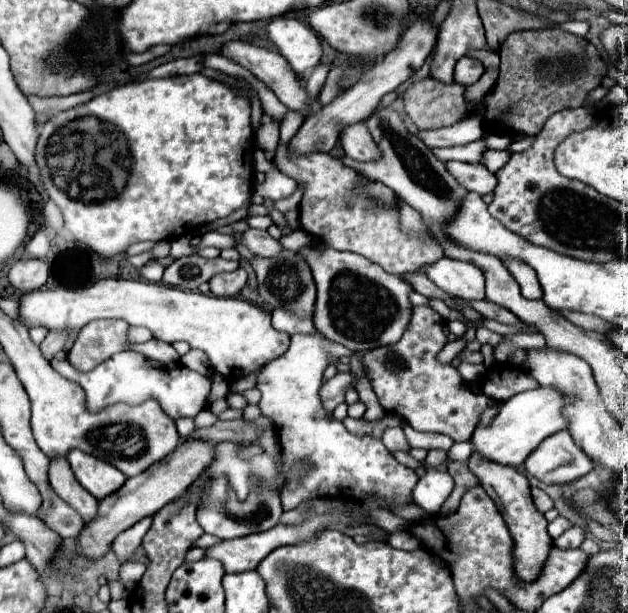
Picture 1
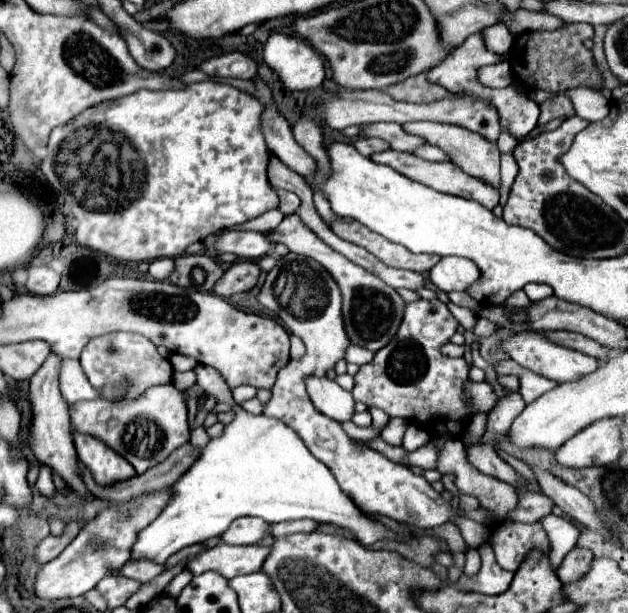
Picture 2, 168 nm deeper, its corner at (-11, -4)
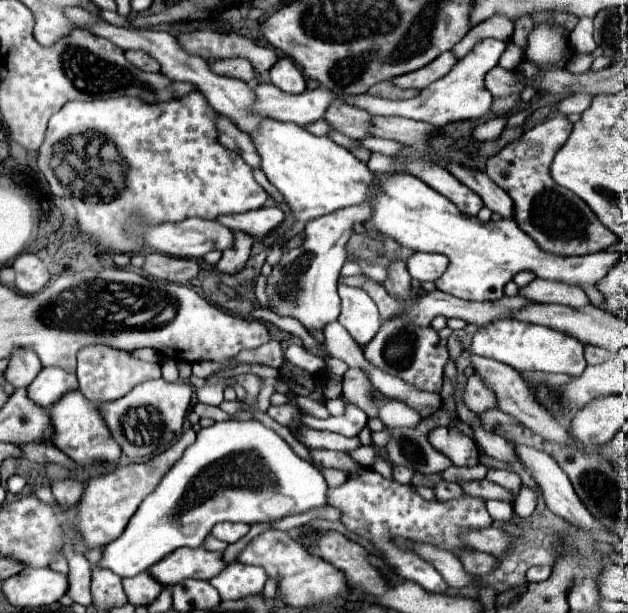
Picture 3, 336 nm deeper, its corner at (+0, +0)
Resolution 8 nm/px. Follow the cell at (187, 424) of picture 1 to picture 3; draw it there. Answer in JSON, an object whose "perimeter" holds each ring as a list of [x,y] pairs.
{"perimeter":[[[165,360],[165,362],[161,364],[161,368],[163,368],[163,380],[167,380],[167,382],[177,382],[177,380],[181,380],[181,378],[179,378],[179,372],[177,372],[177,366],[175,366],[175,360]]]}

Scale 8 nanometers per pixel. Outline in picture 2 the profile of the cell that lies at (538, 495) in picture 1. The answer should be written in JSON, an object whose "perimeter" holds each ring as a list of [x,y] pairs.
{"perimeter":[[[520,492],[518,494],[518,506],[516,510],[508,512],[510,520],[516,522],[538,522],[542,516],[552,512],[554,502],[544,496],[544,494],[534,494],[534,492]]]}

